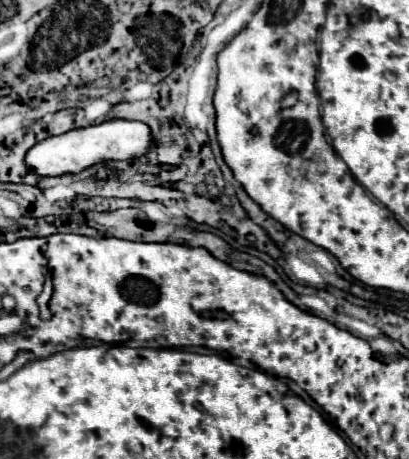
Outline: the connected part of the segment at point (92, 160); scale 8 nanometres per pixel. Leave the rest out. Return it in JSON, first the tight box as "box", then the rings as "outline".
{"box":[25,119,155,177],"outline":[[[111,119],[101,125],[73,129],[65,135],[49,137],[33,145],[25,155],[25,165],[31,173],[39,177],[61,177],[67,173],[81,173],[103,161],[131,161],[131,159],[143,157],[153,147],[155,147],[155,141],[153,141],[149,125],[141,121]]]}

